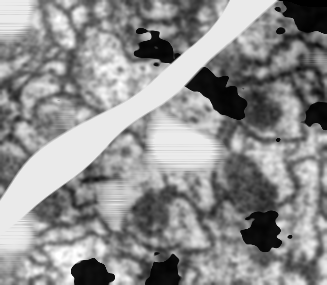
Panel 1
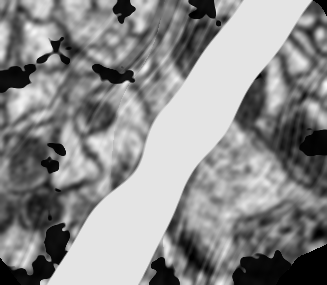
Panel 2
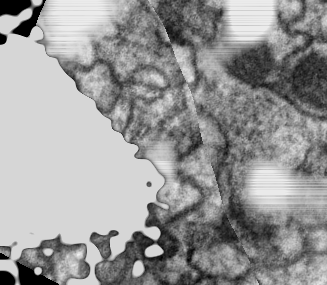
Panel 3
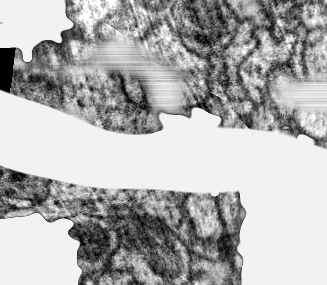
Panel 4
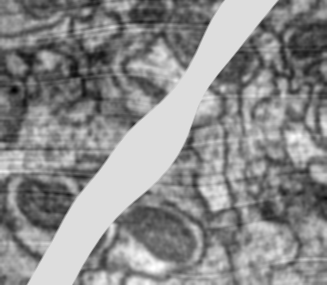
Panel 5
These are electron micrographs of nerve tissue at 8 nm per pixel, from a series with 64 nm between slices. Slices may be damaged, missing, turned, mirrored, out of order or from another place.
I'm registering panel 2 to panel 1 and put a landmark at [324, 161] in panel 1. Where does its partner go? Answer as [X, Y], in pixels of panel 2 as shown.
[316, 64]

